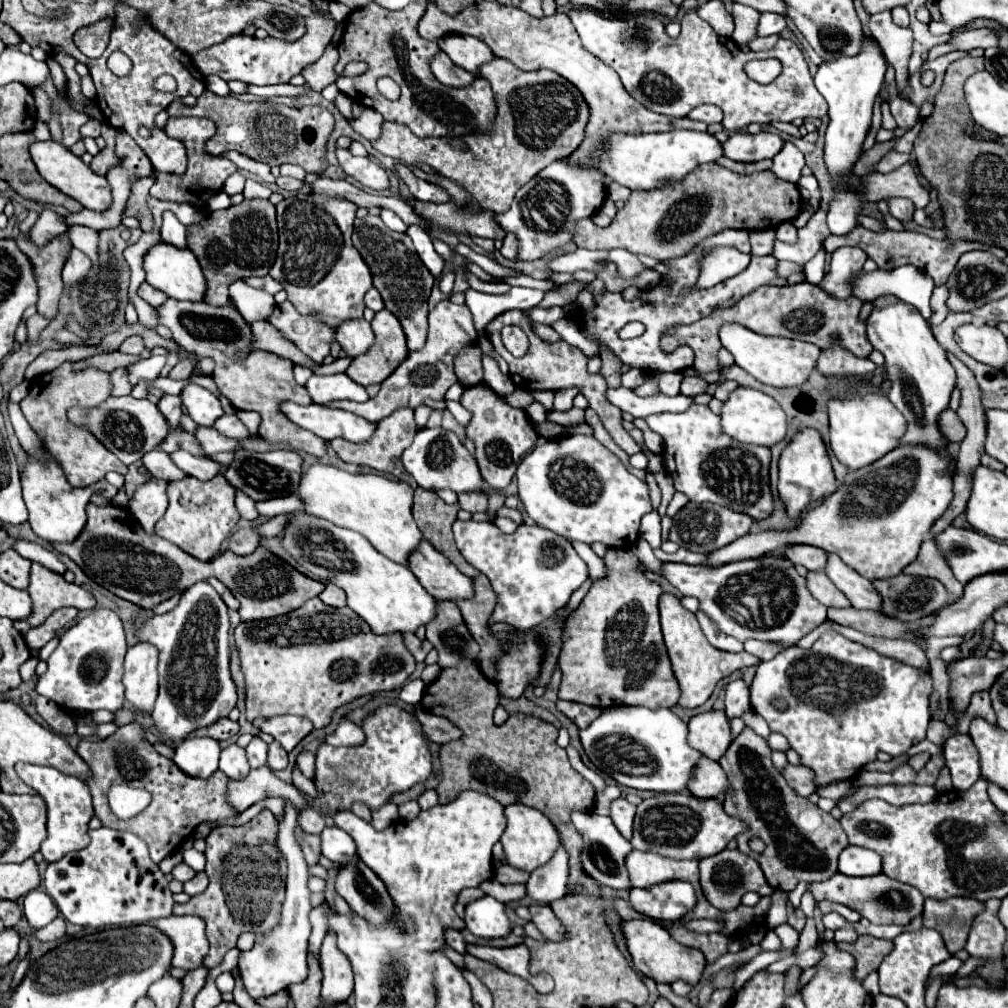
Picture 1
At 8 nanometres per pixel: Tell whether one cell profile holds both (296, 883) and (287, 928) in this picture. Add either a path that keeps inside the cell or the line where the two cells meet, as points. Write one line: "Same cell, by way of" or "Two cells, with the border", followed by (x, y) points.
Same cell, by way of (291, 906)

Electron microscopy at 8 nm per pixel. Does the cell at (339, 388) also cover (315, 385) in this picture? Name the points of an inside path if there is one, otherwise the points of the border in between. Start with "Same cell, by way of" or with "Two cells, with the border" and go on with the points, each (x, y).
Same cell, by way of (325, 390)

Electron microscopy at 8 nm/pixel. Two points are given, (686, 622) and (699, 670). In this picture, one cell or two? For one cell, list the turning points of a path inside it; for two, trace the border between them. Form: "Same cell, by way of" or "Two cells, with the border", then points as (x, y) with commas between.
Same cell, by way of (696, 647)

